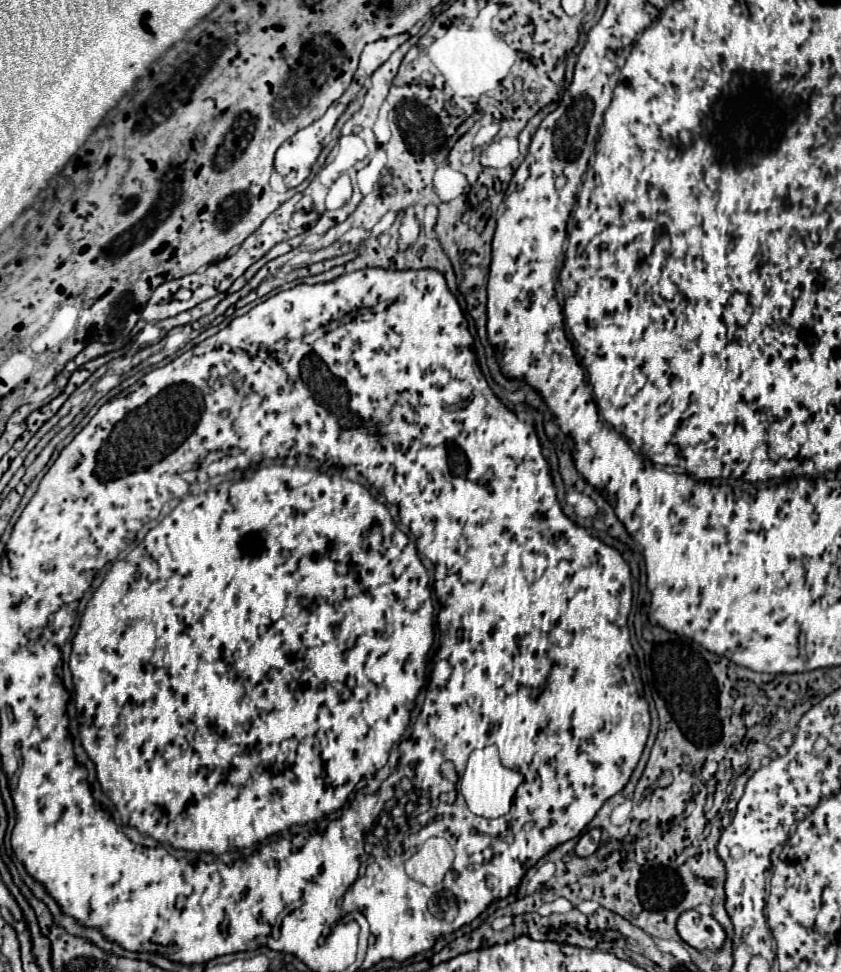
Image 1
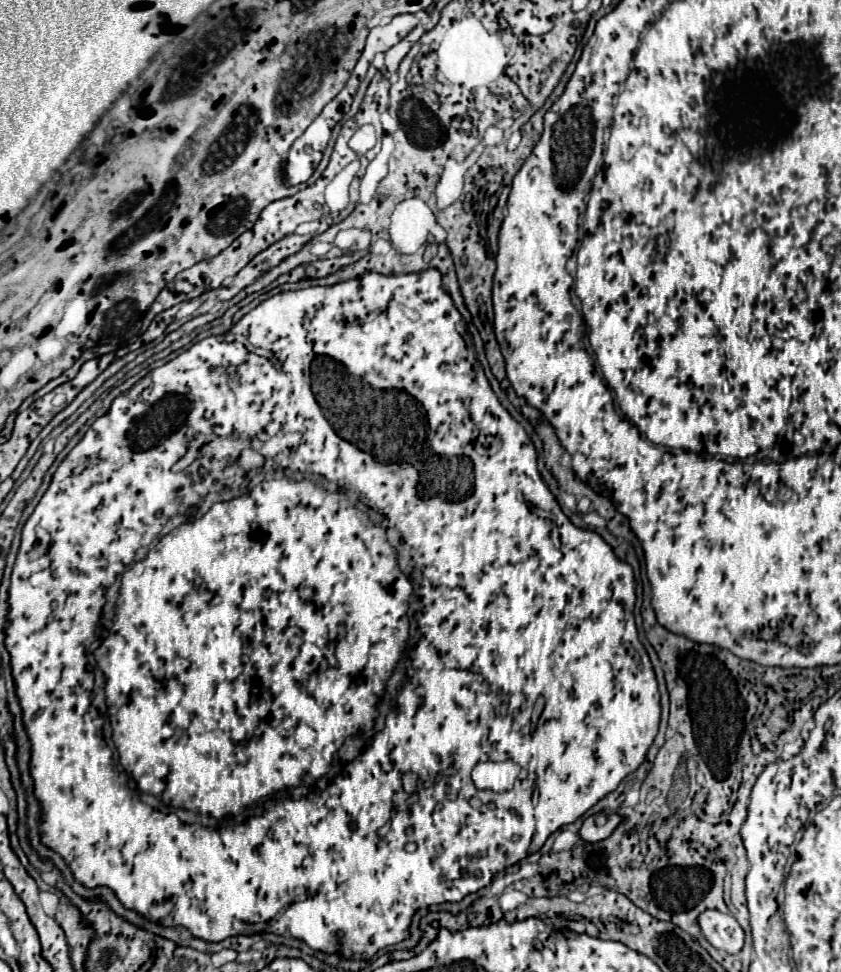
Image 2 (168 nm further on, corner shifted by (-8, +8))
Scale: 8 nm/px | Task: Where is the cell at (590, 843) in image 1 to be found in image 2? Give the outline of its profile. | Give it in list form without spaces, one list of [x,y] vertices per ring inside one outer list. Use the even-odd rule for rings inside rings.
[[[605,812],[593,814],[583,822],[583,826],[579,830],[579,836],[585,842],[591,842],[591,844],[593,842],[601,842],[607,836],[611,836],[611,832],[617,828],[619,822],[621,822],[619,814],[605,814]]]

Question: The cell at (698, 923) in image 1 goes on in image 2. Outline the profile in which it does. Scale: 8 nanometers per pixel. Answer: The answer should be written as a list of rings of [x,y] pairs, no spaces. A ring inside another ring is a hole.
[[[705,910],[699,916],[699,926],[707,942],[717,950],[737,954],[743,948],[745,934],[733,916],[717,910]]]

